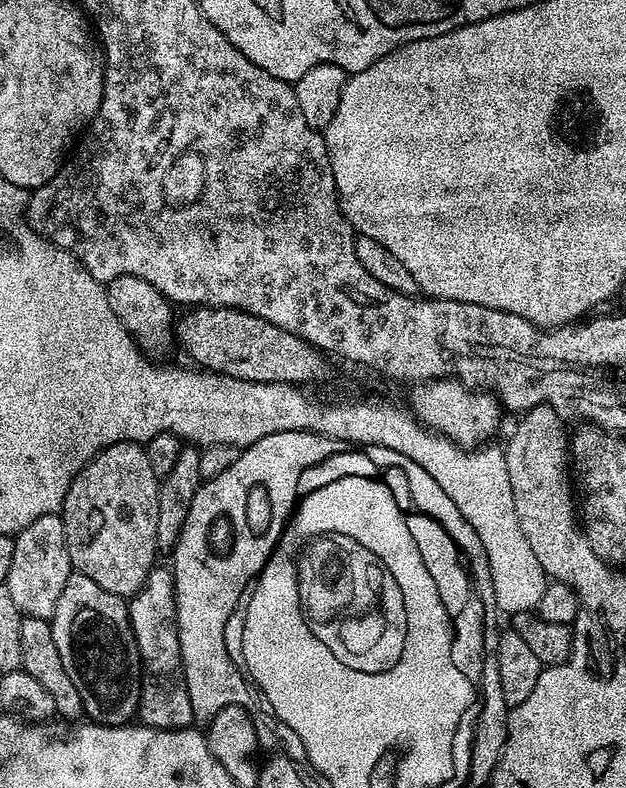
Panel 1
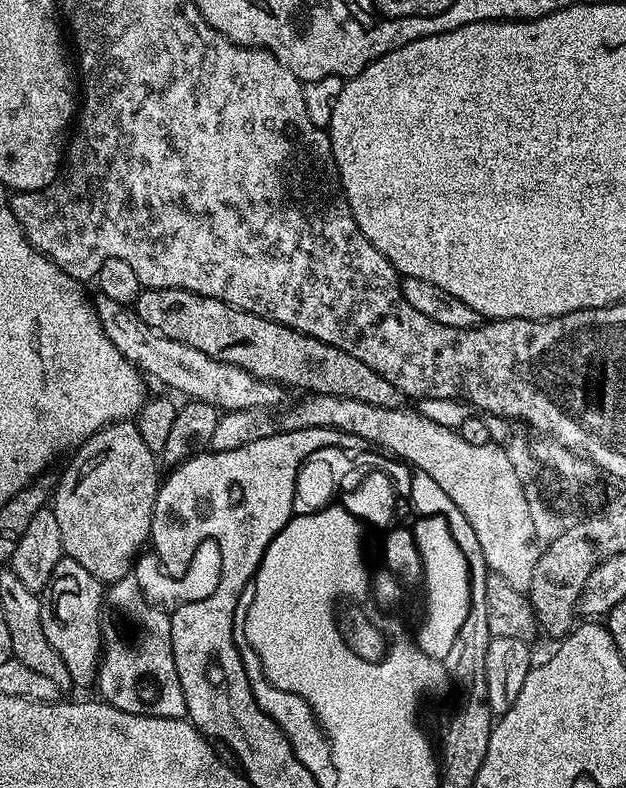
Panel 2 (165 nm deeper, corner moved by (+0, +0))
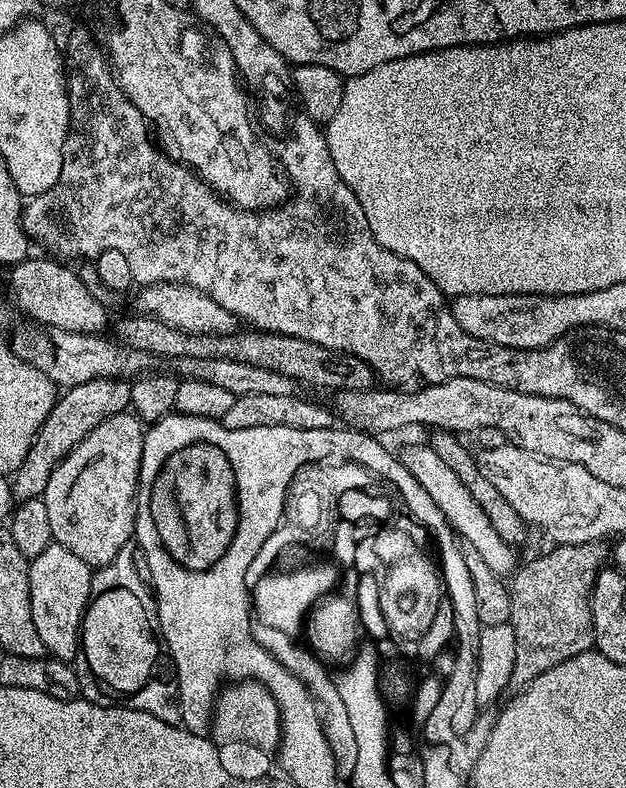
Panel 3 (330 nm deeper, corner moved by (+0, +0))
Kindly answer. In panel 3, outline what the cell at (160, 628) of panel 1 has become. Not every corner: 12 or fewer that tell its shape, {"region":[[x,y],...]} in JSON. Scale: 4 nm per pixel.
{"region":[[131,547],[92,573],[80,696],[180,724]]}

